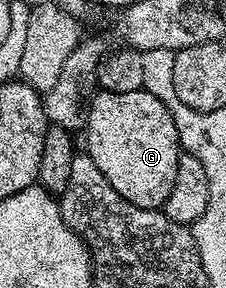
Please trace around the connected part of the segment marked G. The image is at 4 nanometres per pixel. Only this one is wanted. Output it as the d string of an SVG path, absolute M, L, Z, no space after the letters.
M144 88L125 94L99 91L87 106L86 133L85 151L101 167L101 175L113 183L113 191L142 209L162 210L177 179L181 152L169 107Z

